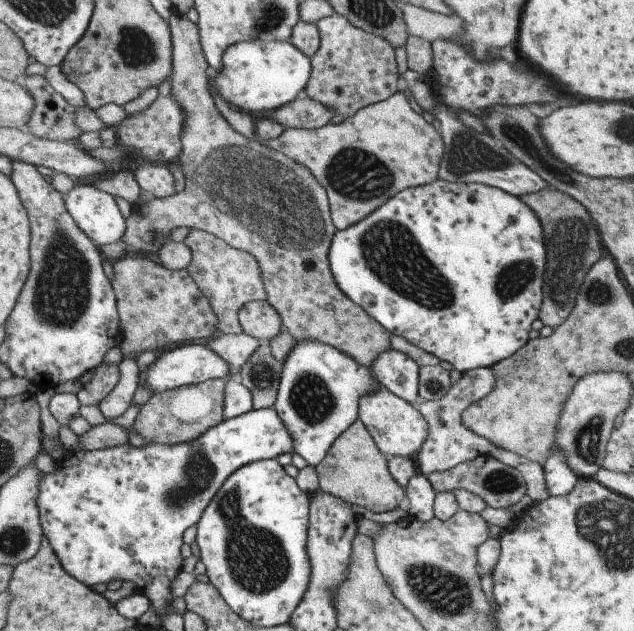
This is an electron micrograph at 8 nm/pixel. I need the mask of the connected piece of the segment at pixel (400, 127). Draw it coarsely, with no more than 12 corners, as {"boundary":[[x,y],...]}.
{"boundary":[[405,92],[339,124],[259,140],[307,166],[339,231],[401,191],[439,180],[437,124]]}

